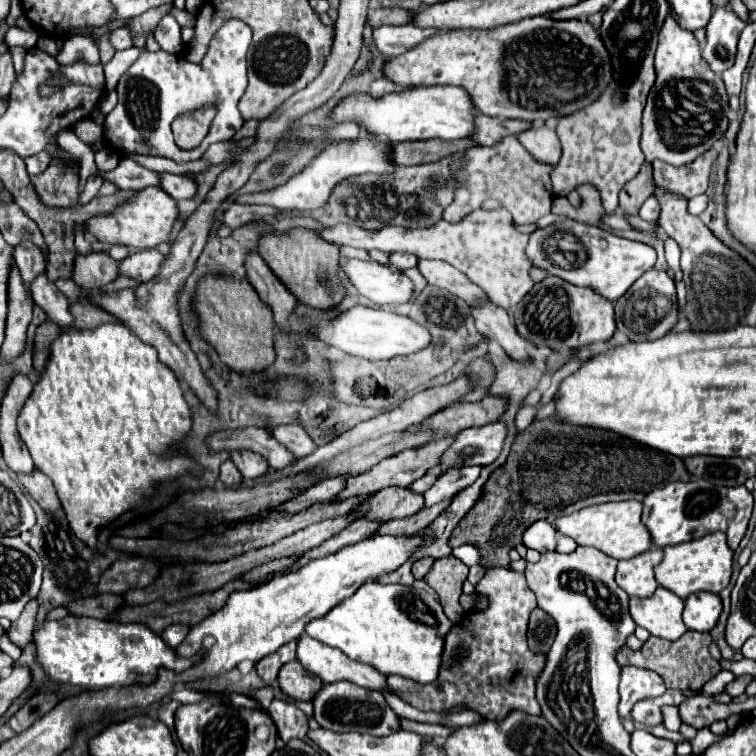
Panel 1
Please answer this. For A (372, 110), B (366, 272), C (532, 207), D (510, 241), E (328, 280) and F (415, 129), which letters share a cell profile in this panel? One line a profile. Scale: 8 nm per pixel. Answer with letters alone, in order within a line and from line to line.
A F
B
C
D
E

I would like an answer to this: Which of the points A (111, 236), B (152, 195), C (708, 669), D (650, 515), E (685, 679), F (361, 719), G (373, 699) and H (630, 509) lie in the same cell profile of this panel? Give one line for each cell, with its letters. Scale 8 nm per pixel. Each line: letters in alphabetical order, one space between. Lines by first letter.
A B
C E
D
F G
H

